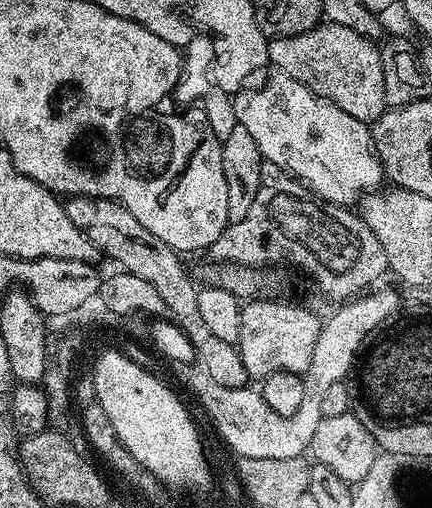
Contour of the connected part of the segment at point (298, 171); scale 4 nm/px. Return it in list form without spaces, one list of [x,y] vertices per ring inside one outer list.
[[[282,74],[280,80],[282,83],[279,84],[278,90],[275,90],[275,84],[270,82],[266,87],[262,86],[256,90],[243,88],[233,95],[236,120],[239,126],[248,128],[248,133],[255,138],[256,148],[260,148],[263,159],[276,164],[285,174],[292,175],[317,198],[323,198],[325,202],[337,206],[353,207],[363,196],[377,191],[383,185],[384,175],[382,161],[374,151],[370,126],[356,120],[356,116],[348,116],[348,112],[336,108],[331,102],[316,97],[307,86],[292,80],[292,76]]]

